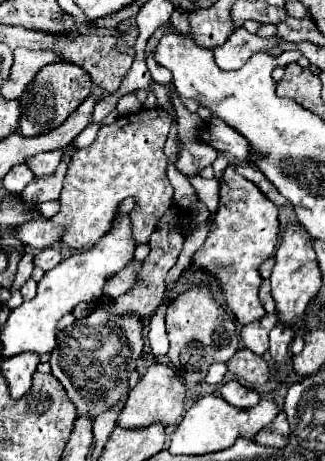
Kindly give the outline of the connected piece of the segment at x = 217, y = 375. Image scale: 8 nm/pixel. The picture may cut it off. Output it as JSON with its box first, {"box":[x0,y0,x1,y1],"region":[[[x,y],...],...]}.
{"box":[205,364,227,384],"region":[[[211,364],[207,376],[205,376],[205,382],[207,384],[221,384],[225,380],[225,374],[227,374],[227,368],[225,364]]]}

